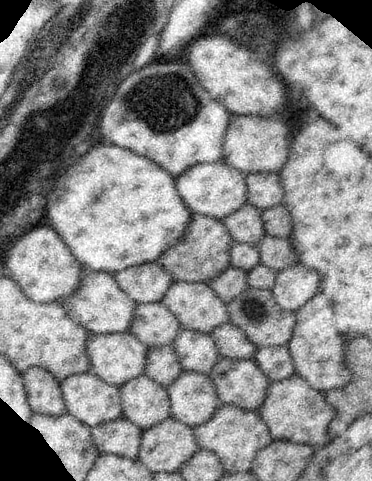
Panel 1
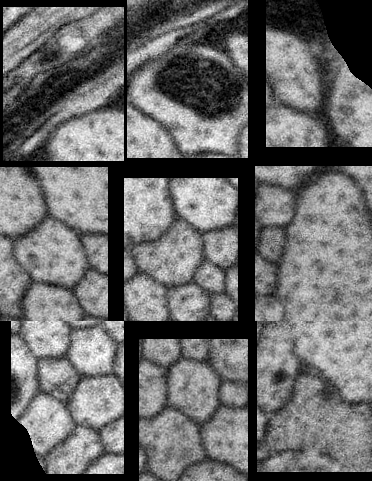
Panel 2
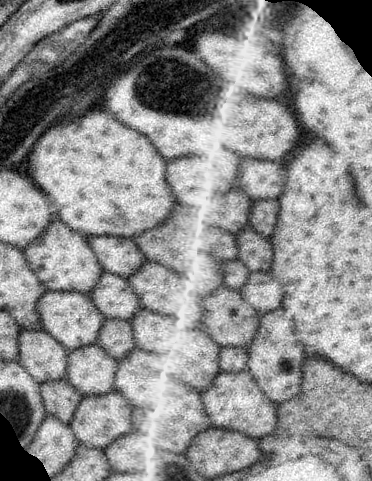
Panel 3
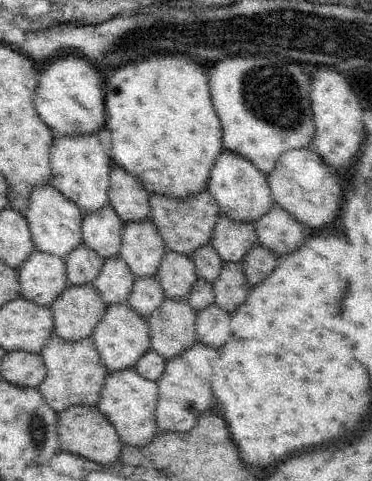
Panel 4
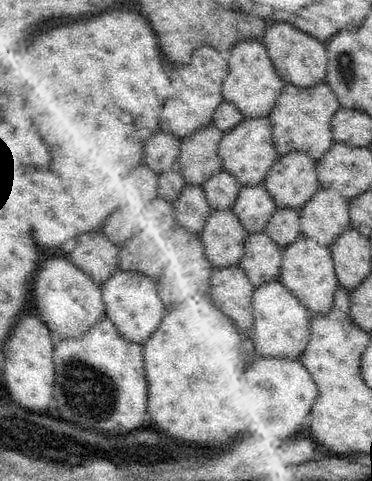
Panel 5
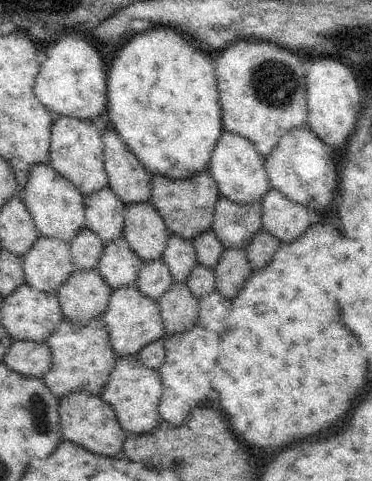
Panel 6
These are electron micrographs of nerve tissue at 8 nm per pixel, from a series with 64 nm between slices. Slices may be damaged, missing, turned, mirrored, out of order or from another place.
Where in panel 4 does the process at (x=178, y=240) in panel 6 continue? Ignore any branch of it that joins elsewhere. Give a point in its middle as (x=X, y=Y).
(x=177, y=272)

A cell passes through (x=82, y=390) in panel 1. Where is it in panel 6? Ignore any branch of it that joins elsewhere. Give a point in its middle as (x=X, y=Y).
(x=18, y=231)

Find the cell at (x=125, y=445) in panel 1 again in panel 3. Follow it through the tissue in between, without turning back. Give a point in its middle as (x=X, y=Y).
(x=61, y=398)

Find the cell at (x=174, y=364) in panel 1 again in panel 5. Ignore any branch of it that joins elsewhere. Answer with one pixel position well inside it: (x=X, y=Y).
(x=283, y=226)

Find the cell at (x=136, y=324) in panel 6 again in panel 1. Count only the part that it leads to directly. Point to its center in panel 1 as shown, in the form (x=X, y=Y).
(x=242, y=382)

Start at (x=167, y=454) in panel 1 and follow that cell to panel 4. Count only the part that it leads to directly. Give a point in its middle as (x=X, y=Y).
(x=21, y=325)

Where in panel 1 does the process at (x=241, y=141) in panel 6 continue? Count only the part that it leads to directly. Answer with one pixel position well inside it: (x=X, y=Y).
(x=217, y=189)

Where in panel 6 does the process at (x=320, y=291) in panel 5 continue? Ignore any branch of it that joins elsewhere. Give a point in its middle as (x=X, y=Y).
(x=57, y=207)

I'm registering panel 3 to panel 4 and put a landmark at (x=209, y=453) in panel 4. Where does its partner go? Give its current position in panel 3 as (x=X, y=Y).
(x=330, y=392)

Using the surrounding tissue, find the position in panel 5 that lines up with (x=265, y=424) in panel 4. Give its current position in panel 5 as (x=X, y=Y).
(x=121, y=42)

